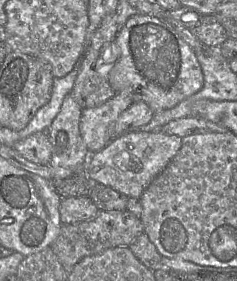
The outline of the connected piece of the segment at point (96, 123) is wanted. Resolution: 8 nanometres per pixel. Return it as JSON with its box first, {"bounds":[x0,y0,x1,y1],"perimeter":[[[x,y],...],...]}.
{"bounds":[80,88,132,152],"perimeter":[[[126,88],[102,105],[82,110],[80,133],[90,152],[102,150],[113,139],[113,123],[131,104],[132,93]]]}

